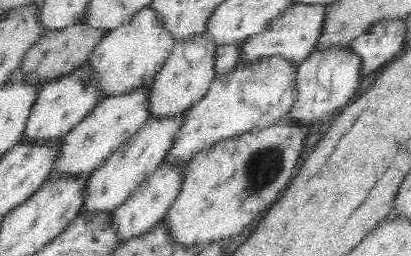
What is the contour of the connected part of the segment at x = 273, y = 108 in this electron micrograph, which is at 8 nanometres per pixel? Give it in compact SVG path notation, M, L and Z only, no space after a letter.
M269 56L251 67L236 68L215 76L202 99L182 113L181 126L174 134L161 164L182 169L199 151L223 139L282 123L294 101L295 69L295 64Z

